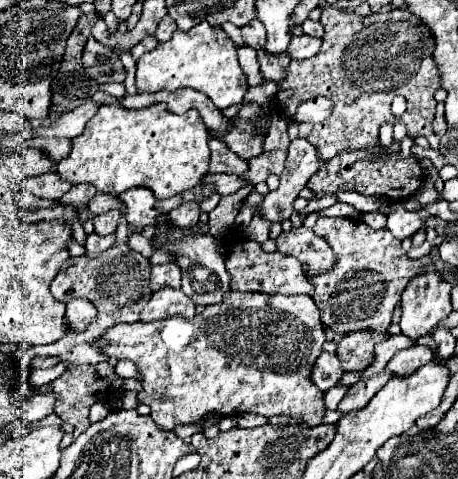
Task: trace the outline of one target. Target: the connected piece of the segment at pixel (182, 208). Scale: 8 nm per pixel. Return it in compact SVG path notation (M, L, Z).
M196 200L182 202L178 208L168 212L168 220L172 220L172 224L178 228L194 226L198 222L198 216L200 216L200 204Z

